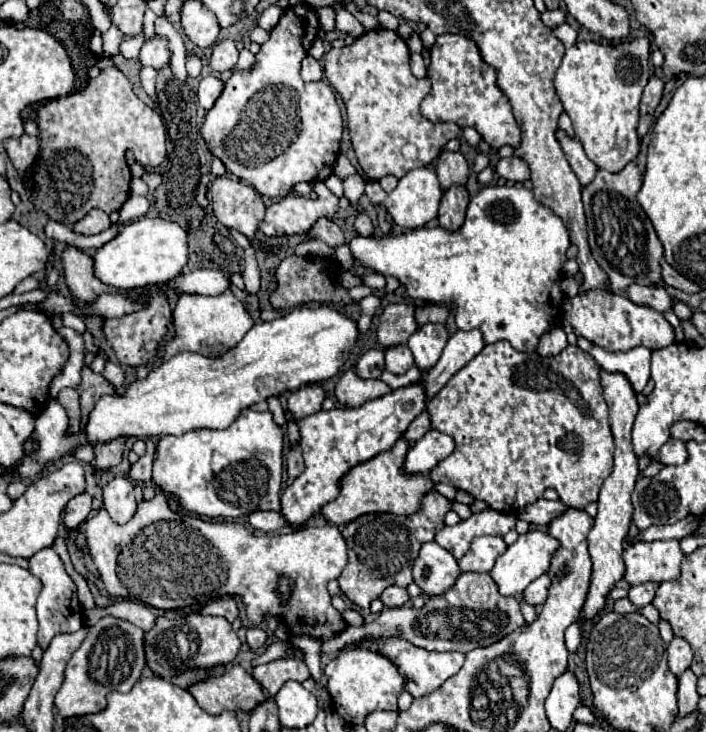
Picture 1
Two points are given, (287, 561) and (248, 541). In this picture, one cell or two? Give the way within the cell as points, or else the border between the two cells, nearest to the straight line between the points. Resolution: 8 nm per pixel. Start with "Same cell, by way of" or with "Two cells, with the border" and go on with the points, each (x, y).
Same cell, by way of (281, 561)

